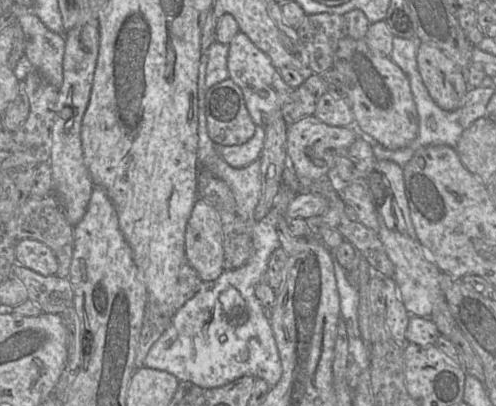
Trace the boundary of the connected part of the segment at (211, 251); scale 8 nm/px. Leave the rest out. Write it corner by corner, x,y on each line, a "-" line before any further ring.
199,197
187,221
185,253
187,262
197,271
202,281
216,280
225,270
222,241
222,224
218,212
209,202

